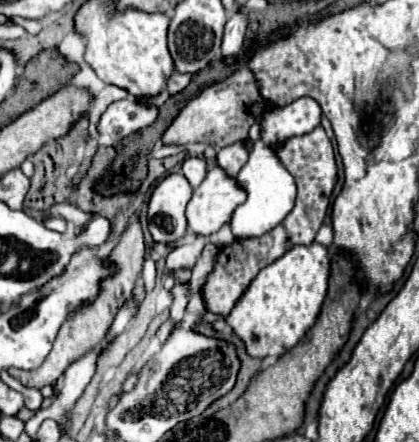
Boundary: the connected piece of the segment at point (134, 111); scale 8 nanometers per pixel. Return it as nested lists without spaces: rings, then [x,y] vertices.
[[[126,97],[122,101],[114,101],[100,117],[98,131],[106,133],[114,139],[124,139],[150,123],[154,123],[158,117],[158,105],[136,101],[132,97]]]

